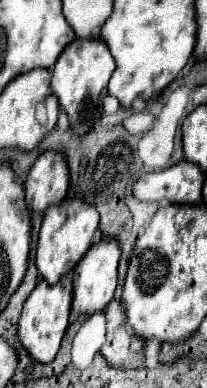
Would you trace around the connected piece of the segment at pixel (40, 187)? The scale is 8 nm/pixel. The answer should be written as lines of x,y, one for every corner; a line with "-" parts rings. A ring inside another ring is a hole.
46,150
32,164
26,188
26,204
32,212
44,212
50,204
58,204
66,198
70,186
70,172
64,154

